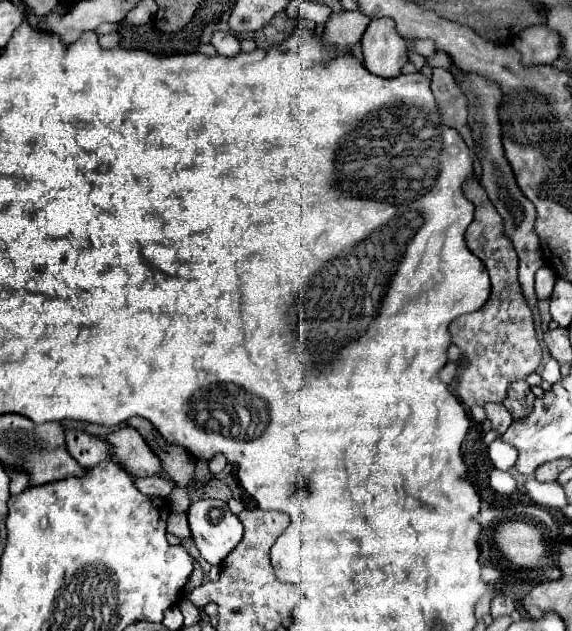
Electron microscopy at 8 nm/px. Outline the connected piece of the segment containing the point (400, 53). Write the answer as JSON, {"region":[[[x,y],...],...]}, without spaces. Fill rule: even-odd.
{"region":[[[373,18],[361,44],[365,68],[379,78],[397,78],[409,62],[407,42],[399,38],[389,18]]]}

